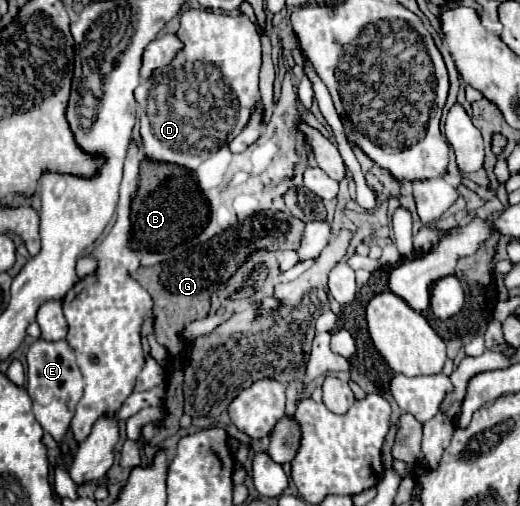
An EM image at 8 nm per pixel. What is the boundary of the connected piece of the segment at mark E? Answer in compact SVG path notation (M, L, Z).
M37 340L27 352L27 392L33 400L33 412L45 432L49 432L57 442L65 436L69 422L75 414L75 406L83 394L83 380L77 364L77 354L69 342L57 340Z

